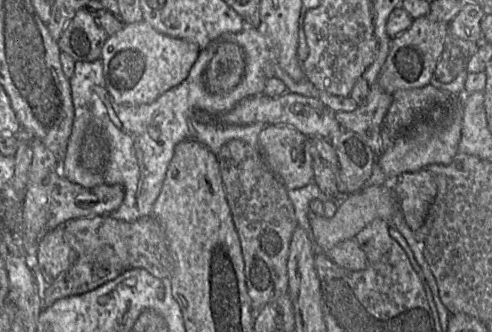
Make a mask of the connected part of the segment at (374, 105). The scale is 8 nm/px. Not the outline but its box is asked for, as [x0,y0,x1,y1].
[335,82,392,156]

